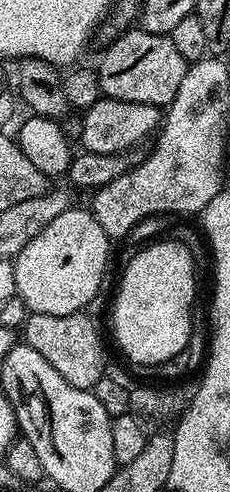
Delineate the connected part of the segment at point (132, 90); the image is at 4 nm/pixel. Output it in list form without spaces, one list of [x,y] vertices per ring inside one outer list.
[[[138,27],[128,28],[118,36],[97,64],[103,96],[129,103],[167,107],[180,90],[181,79],[185,76],[189,62],[181,59],[170,36],[150,33]]]

